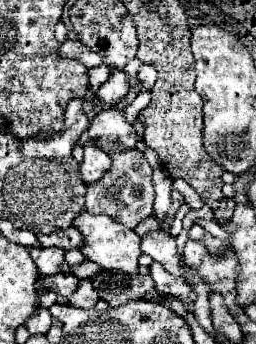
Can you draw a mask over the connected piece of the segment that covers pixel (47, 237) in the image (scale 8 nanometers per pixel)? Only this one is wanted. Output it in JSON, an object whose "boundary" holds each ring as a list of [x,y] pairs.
{"boundary":[[[70,226],[66,230],[52,232],[52,234],[36,234],[36,238],[38,238],[42,248],[56,246],[56,248],[70,250],[70,248],[80,248],[82,246],[82,234],[74,226]]]}

